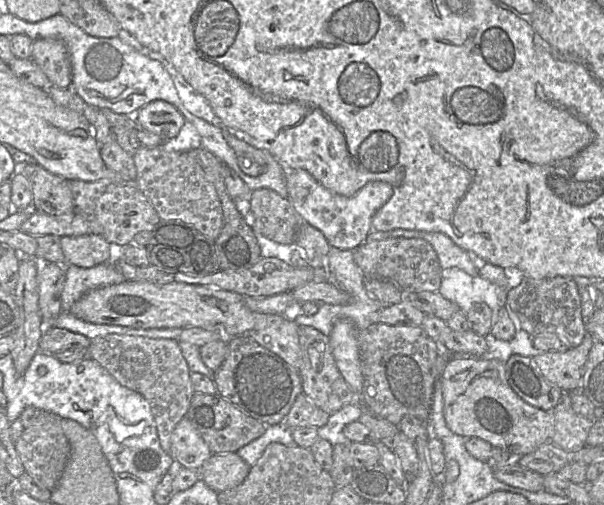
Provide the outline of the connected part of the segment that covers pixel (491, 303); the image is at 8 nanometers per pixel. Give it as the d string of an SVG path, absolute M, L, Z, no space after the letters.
M450 267L442 270L442 281L438 293L467 312L475 303L486 303L495 313L506 305L509 288L500 287L462 269Z

